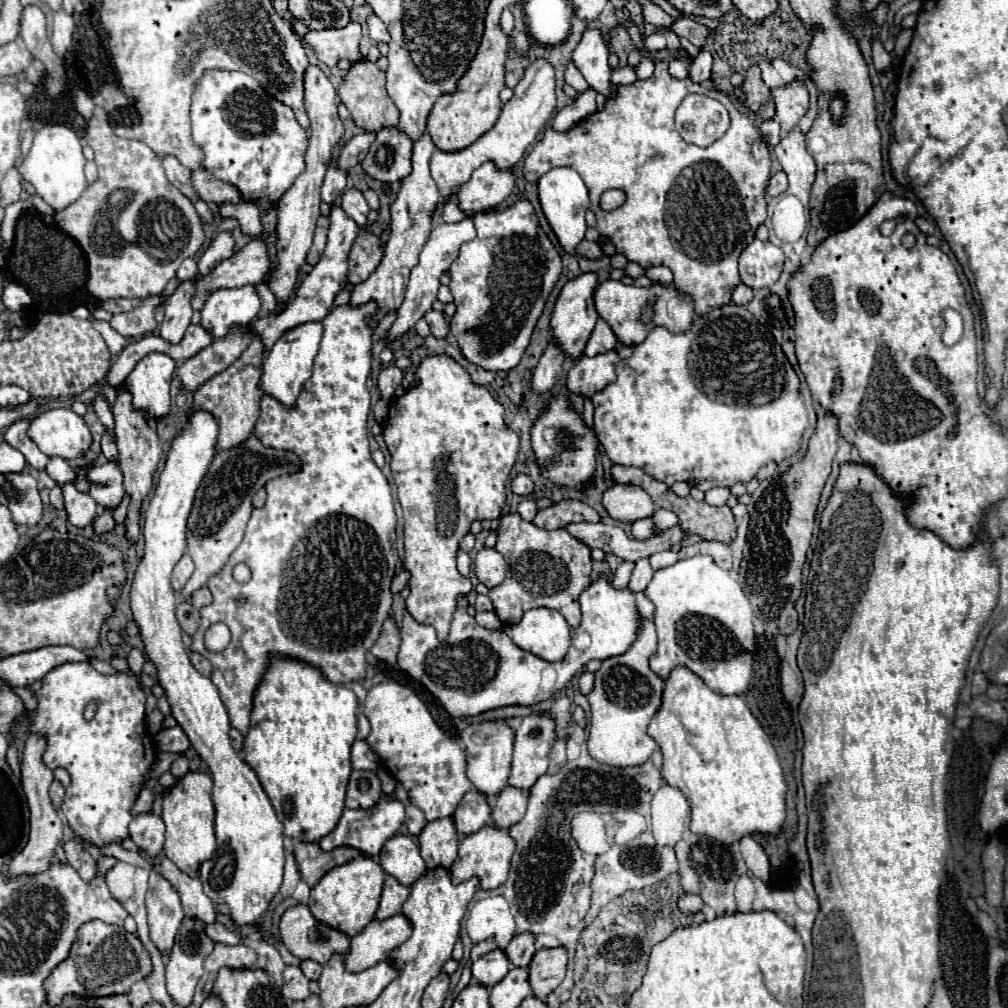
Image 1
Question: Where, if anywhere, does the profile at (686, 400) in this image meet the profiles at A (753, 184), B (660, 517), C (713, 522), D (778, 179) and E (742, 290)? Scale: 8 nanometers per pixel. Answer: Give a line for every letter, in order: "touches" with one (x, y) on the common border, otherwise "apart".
A: touches (713, 308)
B: apart
C: touches (643, 471)
D: apart
E: touches (738, 304)

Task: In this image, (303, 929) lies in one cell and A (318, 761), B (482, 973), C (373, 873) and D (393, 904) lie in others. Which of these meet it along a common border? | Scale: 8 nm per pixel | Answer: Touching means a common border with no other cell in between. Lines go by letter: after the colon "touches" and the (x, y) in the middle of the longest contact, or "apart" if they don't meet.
A: apart
B: apart
C: touches (326, 923)
D: apart

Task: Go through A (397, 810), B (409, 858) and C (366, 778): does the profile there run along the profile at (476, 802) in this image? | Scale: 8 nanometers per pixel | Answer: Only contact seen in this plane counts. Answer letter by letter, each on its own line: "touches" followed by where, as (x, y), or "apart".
A: apart
B: apart
C: apart

